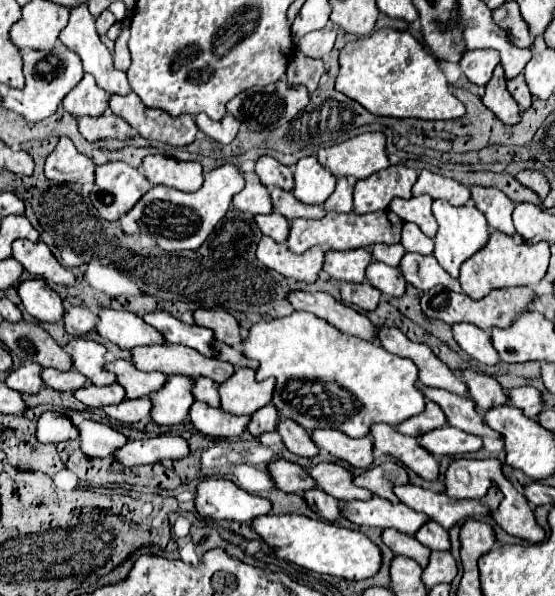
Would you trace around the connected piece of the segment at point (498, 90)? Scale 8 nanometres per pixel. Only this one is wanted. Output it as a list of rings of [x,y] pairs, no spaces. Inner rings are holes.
[[[500,63],[496,65],[496,71],[492,75],[492,79],[486,83],[486,91],[484,91],[484,97],[482,97],[482,103],[504,123],[508,125],[514,125],[518,123],[518,115],[520,115],[520,109],[514,101],[514,97],[508,93],[506,89],[506,77],[504,77],[504,69],[500,67]]]

